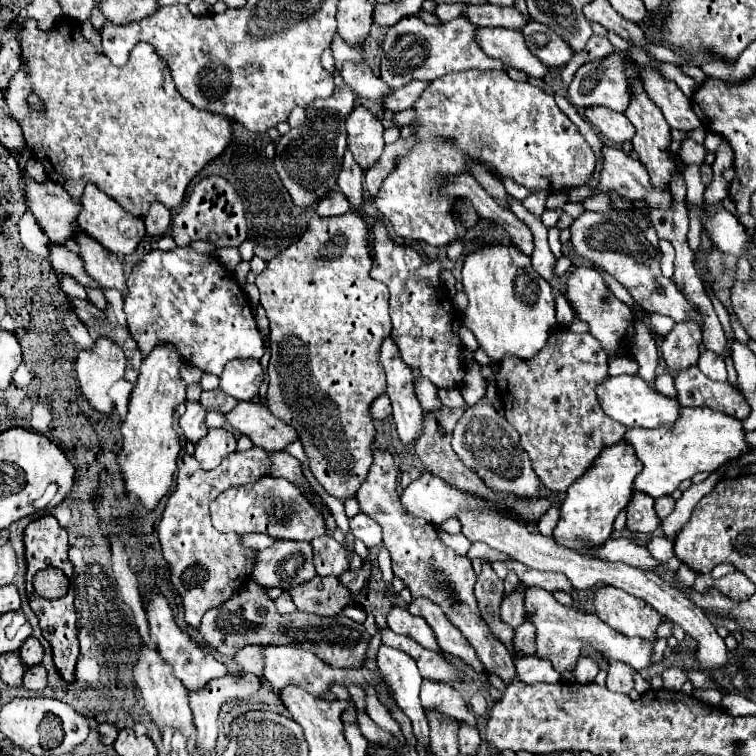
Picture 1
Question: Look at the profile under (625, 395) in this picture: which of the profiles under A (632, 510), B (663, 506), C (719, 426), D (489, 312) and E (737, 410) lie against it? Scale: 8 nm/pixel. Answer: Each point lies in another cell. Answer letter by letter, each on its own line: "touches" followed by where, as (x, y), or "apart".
A: apart
B: apart
C: touches (659, 426)
D: apart
E: touches (679, 401)

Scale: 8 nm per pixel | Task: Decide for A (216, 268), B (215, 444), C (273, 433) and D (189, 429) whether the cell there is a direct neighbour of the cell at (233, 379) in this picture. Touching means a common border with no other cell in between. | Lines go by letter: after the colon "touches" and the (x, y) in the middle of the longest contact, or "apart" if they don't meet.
A: touches (240, 358)
B: apart
C: touches (261, 382)
D: apart

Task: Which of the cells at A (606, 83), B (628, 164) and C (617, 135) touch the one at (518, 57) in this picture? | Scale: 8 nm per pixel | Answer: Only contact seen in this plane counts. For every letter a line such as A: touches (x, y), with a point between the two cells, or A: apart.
A: apart
B: apart
C: apart

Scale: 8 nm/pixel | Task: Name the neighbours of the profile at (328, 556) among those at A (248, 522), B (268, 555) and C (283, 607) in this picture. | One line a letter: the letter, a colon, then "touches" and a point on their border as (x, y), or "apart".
A: touches (319, 536)
B: touches (313, 558)
C: apart

